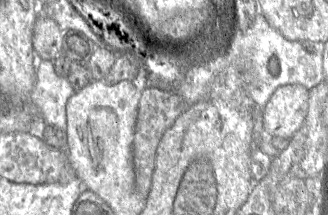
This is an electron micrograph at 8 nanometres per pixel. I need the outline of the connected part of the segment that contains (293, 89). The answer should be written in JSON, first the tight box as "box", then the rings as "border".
{"box":[263,84,309,139],"border":[[[300,84],[279,86],[263,109],[263,125],[272,136],[290,139],[303,125],[309,90]]]}

